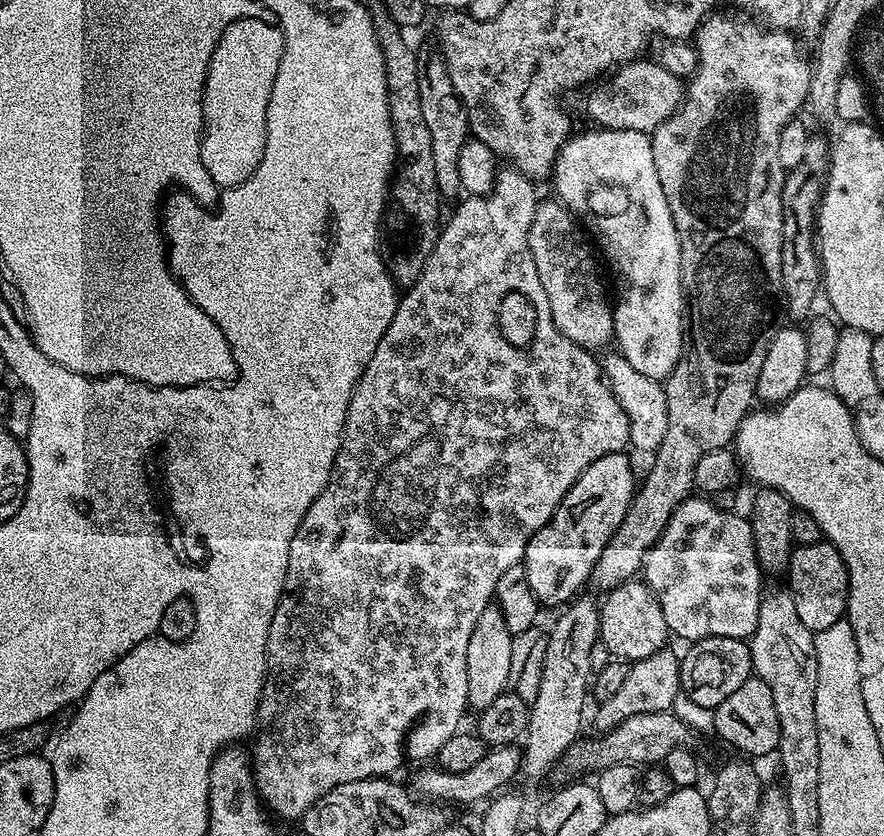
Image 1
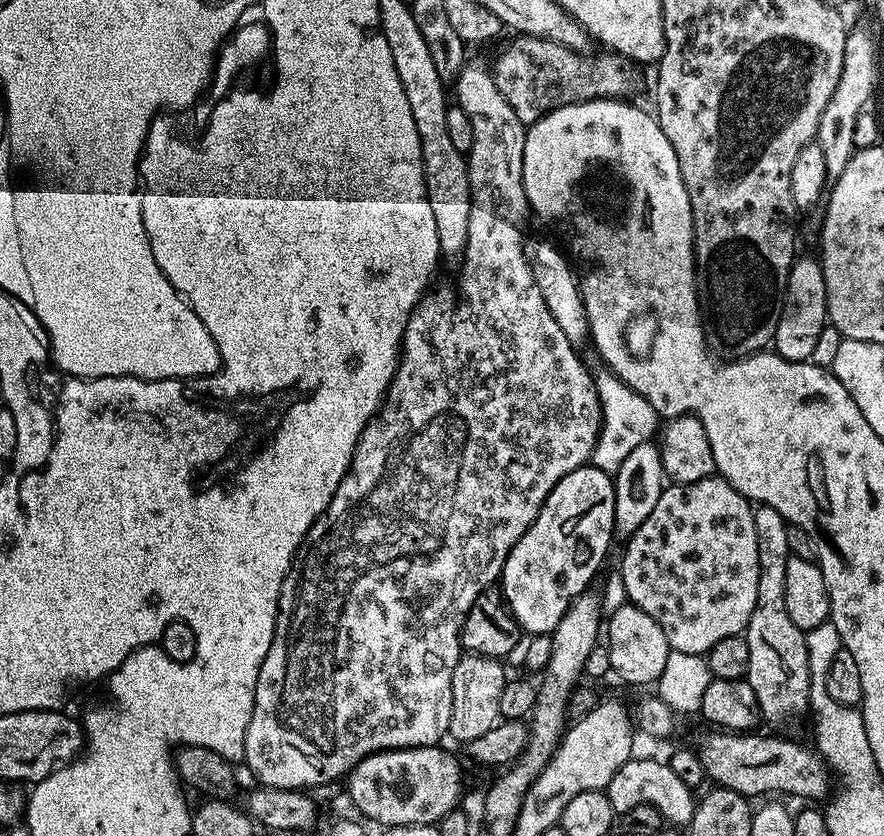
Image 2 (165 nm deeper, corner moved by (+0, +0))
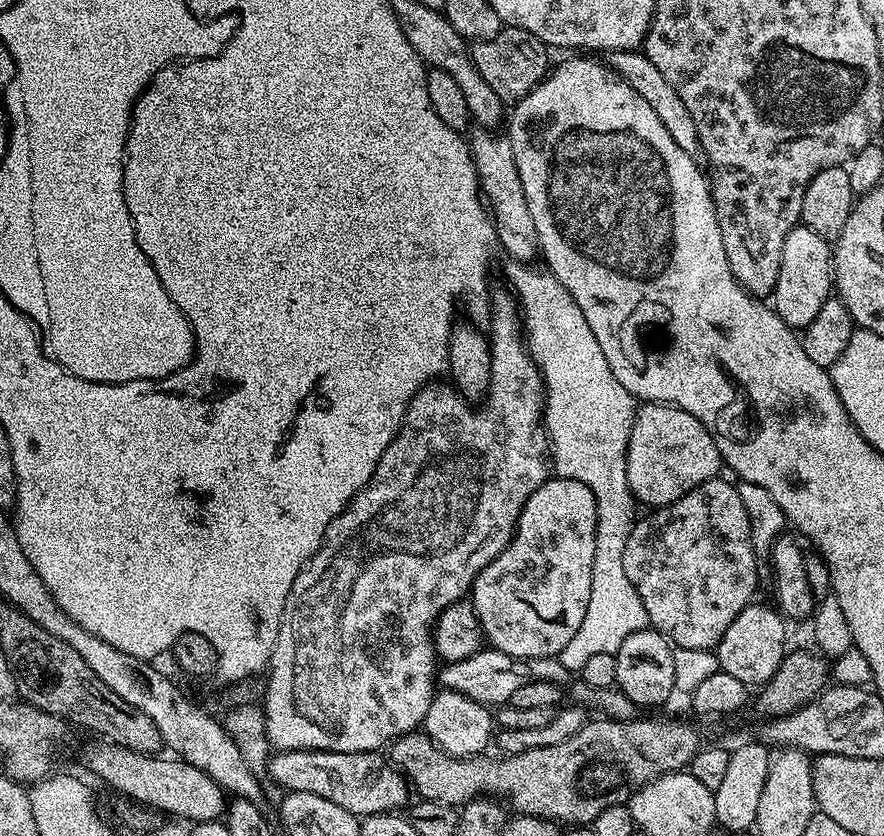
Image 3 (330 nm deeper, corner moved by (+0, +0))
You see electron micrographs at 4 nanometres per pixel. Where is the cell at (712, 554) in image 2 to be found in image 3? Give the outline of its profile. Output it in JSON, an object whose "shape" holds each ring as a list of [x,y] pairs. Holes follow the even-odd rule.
{"shape":[[[719,476],[707,480],[665,508],[649,511],[649,516],[641,515],[632,527],[630,542],[626,542],[626,554],[622,554],[626,578],[630,578],[634,590],[638,590],[638,598],[642,598],[649,625],[676,648],[715,649],[722,634],[730,630],[730,622],[755,597],[752,595],[756,592],[758,558],[750,542],[750,518],[746,518],[736,484],[724,479]]]}

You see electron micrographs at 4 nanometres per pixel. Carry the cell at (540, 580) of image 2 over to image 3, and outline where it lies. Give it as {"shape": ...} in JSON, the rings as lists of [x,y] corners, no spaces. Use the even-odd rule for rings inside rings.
{"shape":[[[561,476],[545,480],[534,494],[530,494],[512,540],[472,583],[470,599],[480,619],[485,641],[502,654],[510,654],[519,660],[559,657],[562,646],[578,634],[578,626],[582,626],[582,618],[586,618],[590,574],[597,558],[596,503],[594,494],[590,494],[590,486]]]}

